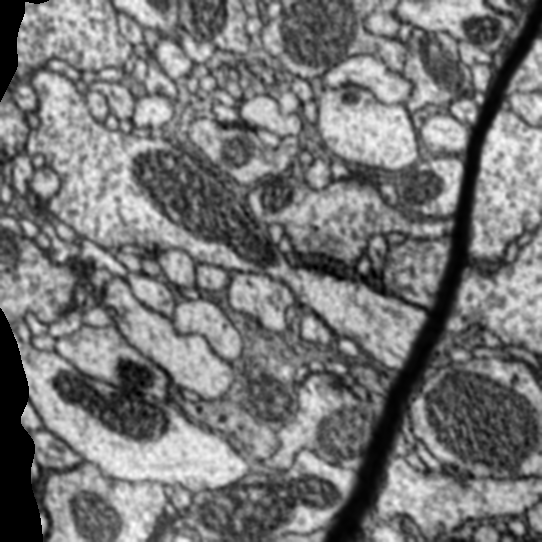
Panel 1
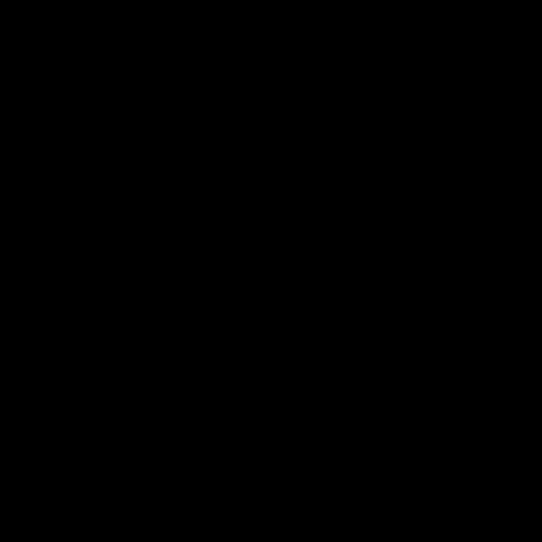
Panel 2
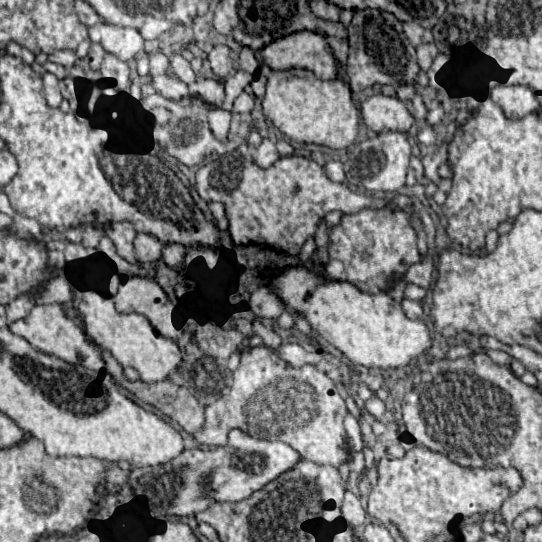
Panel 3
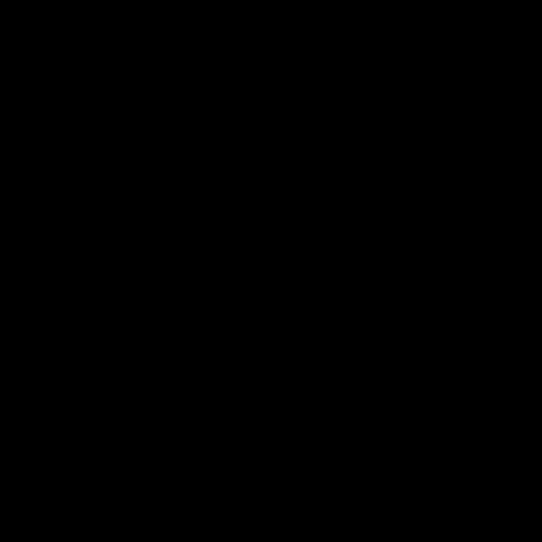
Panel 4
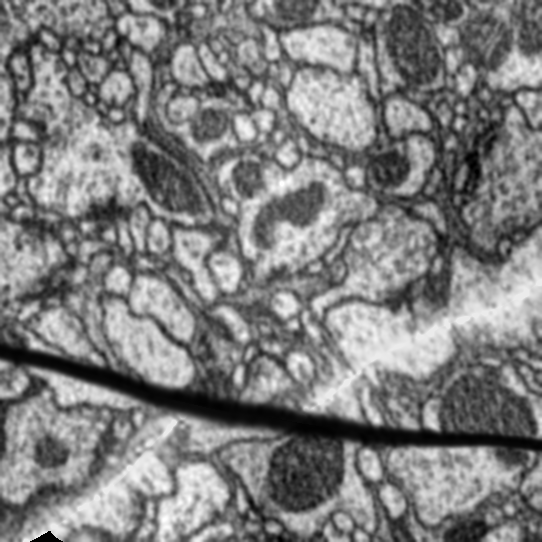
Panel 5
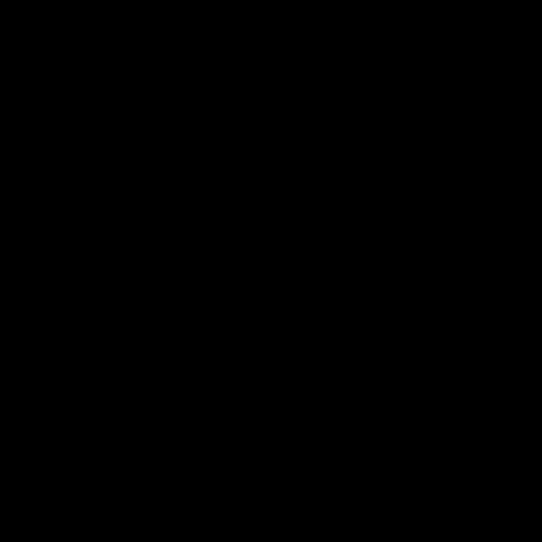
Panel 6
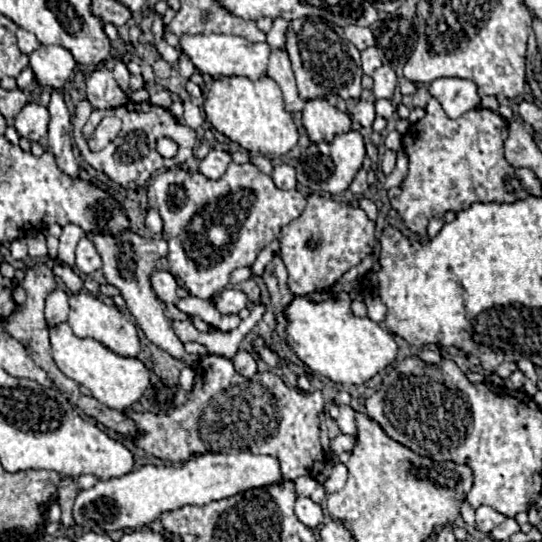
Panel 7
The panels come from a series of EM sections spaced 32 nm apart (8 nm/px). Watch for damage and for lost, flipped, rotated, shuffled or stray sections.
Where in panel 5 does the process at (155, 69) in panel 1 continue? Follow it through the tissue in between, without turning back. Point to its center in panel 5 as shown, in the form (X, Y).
(140, 67)

